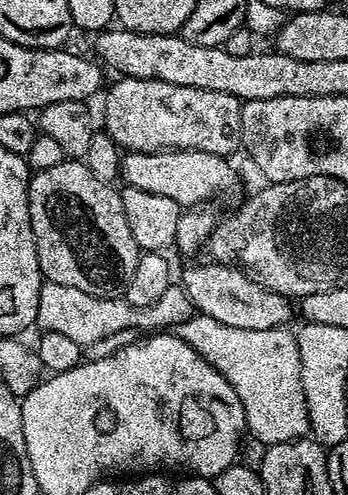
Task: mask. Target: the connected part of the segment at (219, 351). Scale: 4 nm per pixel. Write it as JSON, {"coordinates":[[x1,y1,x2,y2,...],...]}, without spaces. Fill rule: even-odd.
{"coordinates":[[194,314,176,325,175,334,194,348,239,394,248,435,260,444,291,442,309,436,307,400,303,398,303,378,299,366,296,335,288,327,271,330,239,330,223,326,215,318]]}

